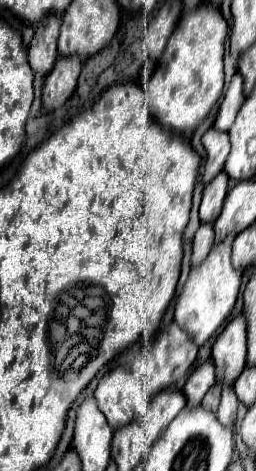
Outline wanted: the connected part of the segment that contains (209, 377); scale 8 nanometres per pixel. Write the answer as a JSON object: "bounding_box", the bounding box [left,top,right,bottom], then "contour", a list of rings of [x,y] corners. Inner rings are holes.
{"bounding_box":[183,360,215,408],"contour":[[[211,360],[199,364],[193,374],[187,378],[185,386],[183,386],[183,394],[187,398],[187,406],[195,408],[201,404],[203,396],[207,394],[207,390],[215,384],[215,366]]]}

